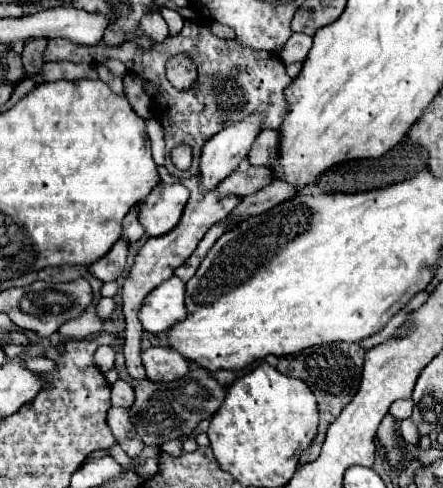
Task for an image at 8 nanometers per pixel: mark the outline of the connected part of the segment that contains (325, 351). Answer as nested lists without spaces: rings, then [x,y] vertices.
[[[328,343],[328,345],[316,345],[316,347],[308,347],[296,355],[286,355],[280,357],[278,361],[278,371],[288,375],[288,377],[296,377],[302,379],[314,393],[316,401],[318,401],[318,411],[320,411],[320,425],[318,425],[318,433],[312,439],[312,443],[308,445],[308,449],[302,451],[298,465],[306,465],[310,461],[314,461],[320,453],[322,441],[326,437],[326,429],[336,421],[336,417],[340,415],[340,411],[344,409],[344,405],[352,399],[352,395],[356,395],[358,385],[360,385],[360,377],[362,377],[362,361],[364,361],[364,349],[360,347],[360,343]]]

